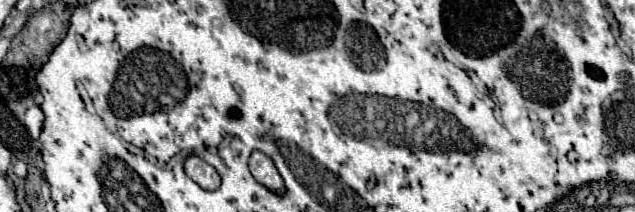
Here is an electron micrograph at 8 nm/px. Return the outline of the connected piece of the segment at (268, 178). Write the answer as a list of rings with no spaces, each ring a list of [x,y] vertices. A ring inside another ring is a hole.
[[[254,151],[250,155],[250,173],[254,175],[254,179],[260,185],[268,187],[276,195],[284,195],[286,193],[286,187],[282,183],[282,177],[280,177],[278,169],[274,167],[274,161],[268,155],[264,155],[262,151]]]

